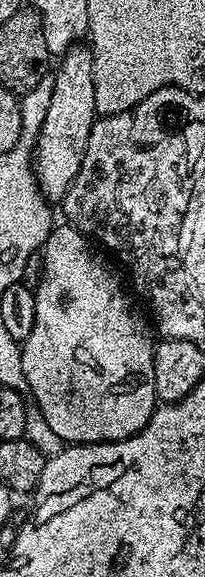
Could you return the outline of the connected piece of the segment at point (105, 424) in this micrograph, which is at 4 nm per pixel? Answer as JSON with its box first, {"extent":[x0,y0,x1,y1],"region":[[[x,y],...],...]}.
{"extent":[21,223,157,443],"region":[[[60,223],[60,225],[56,224],[52,228],[50,235],[47,236],[47,242],[42,247],[42,257],[43,274],[39,277],[39,285],[36,284],[34,286],[37,315],[33,318],[33,331],[29,331],[29,335],[21,343],[21,367],[25,371],[25,379],[27,380],[26,392],[29,394],[29,397],[31,393],[32,398],[30,397],[30,400],[33,402],[34,408],[39,409],[41,415],[45,415],[45,423],[49,423],[50,429],[56,435],[61,435],[64,443],[123,441],[127,437],[132,437],[135,433],[140,433],[149,423],[152,413],[157,408],[155,380],[153,379],[153,363],[155,362],[157,341],[156,338],[151,338],[152,326],[149,324],[149,321],[149,326],[147,326],[146,319],[135,310],[135,305],[131,302],[132,294],[129,292],[120,270],[88,238],[84,237],[82,233],[77,232],[72,225]]]}

